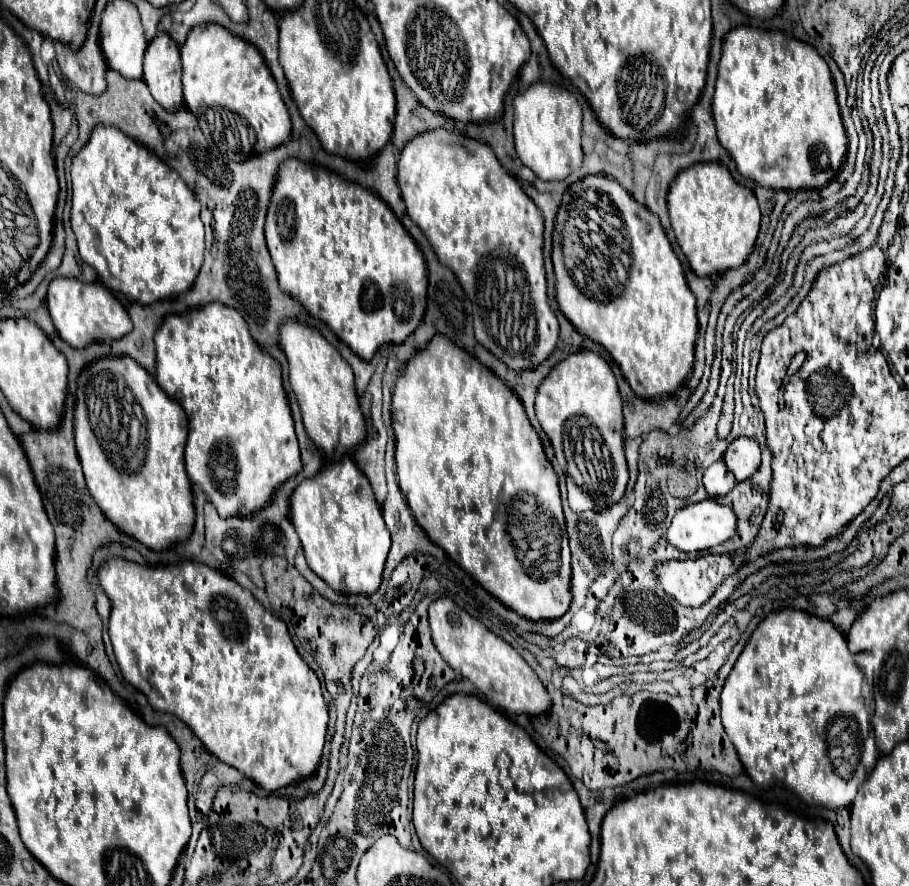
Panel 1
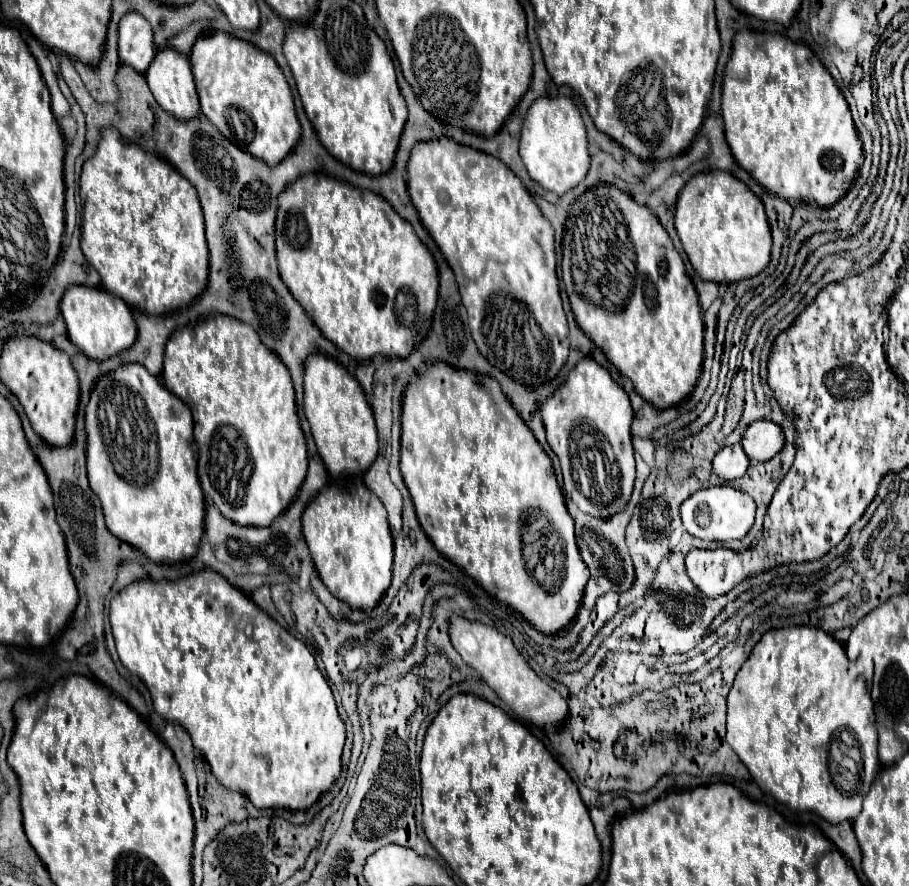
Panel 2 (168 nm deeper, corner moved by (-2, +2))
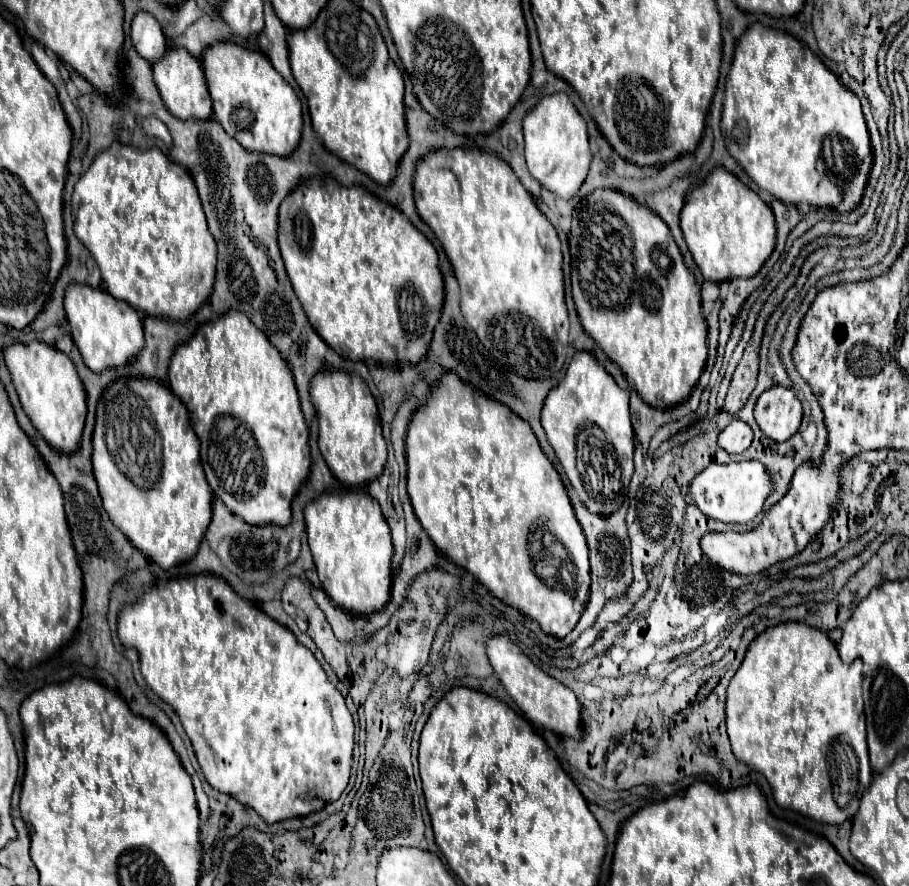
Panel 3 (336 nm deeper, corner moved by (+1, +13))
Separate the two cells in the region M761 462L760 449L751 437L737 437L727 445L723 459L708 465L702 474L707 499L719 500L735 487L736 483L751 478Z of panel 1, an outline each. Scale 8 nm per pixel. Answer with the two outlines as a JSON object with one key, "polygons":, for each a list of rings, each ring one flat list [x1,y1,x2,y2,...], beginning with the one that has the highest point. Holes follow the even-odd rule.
{"polygons":[[[746,435,737,437,727,445,723,456,723,463,734,474,736,483,751,478,754,471,760,466,760,462,761,454,757,442]],[[723,459,708,465,708,469,705,469,705,473,702,474,702,482,707,499,716,500,725,497,736,485,734,474,728,470,727,465,723,463]]]}

